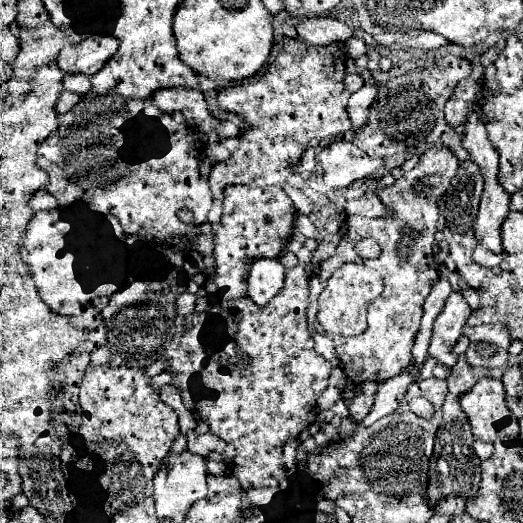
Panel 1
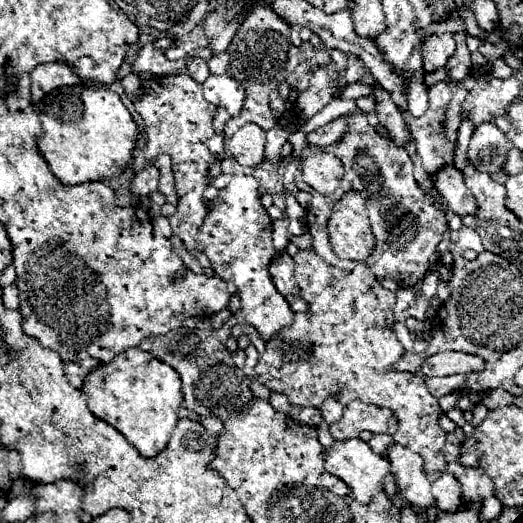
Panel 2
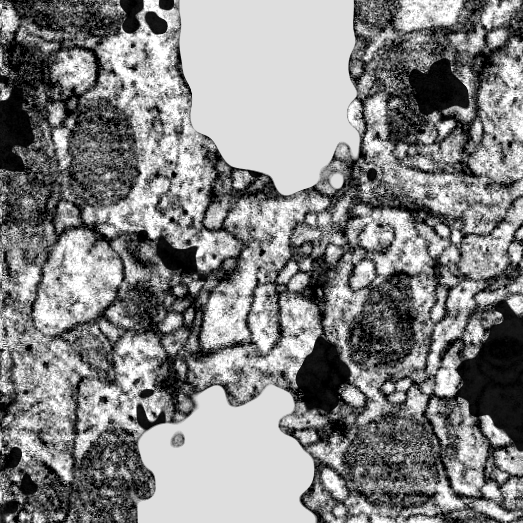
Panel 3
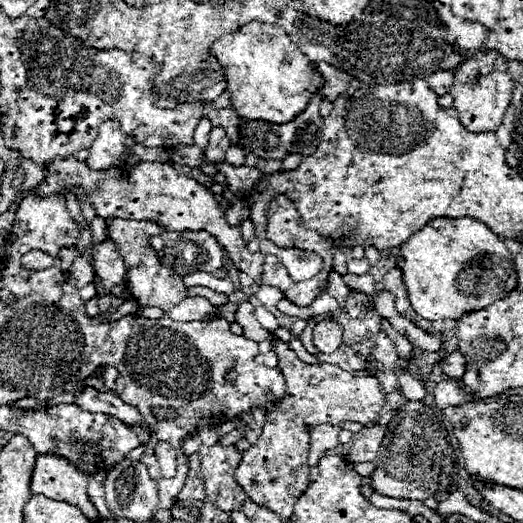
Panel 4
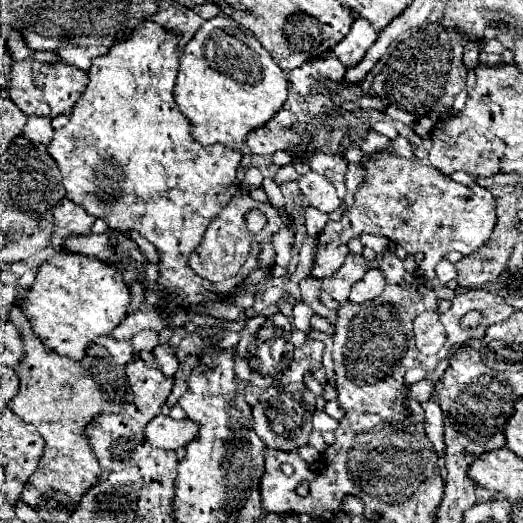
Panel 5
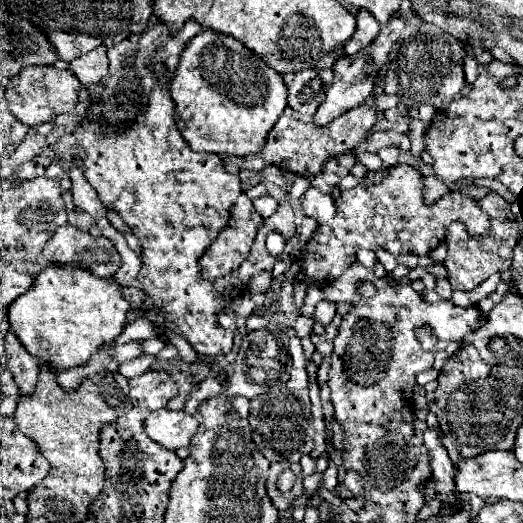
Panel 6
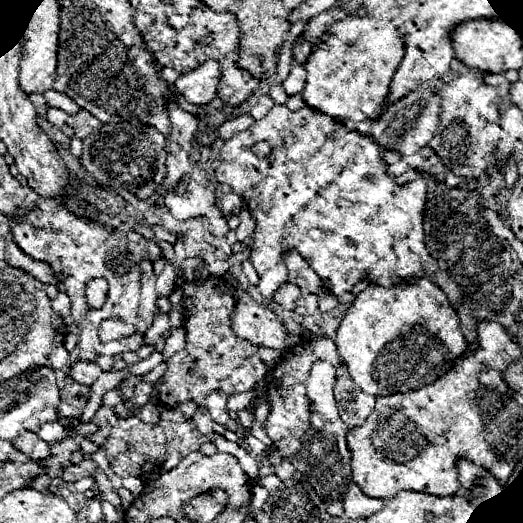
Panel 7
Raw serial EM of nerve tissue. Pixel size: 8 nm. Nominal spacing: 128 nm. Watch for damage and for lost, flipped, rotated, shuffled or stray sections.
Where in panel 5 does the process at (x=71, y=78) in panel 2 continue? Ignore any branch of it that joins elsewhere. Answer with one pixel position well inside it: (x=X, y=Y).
(x=185, y=24)

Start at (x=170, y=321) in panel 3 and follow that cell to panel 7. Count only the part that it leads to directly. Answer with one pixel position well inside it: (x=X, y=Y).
(x=293, y=81)

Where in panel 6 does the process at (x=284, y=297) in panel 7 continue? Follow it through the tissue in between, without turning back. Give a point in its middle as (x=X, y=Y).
(x=266, y=207)

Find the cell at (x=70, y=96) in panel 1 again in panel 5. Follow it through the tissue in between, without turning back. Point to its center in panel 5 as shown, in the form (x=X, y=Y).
(x=39, y=132)

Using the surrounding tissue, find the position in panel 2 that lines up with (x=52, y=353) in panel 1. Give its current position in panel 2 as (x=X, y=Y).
(x=180, y=475)

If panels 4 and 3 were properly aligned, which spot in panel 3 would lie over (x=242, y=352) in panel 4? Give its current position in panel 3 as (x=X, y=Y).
(x=354, y=263)

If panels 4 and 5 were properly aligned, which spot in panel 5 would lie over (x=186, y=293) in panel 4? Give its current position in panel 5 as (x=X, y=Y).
(x=307, y=330)

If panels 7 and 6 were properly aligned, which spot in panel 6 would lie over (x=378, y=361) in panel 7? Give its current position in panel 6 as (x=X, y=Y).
(x=253, y=108)

